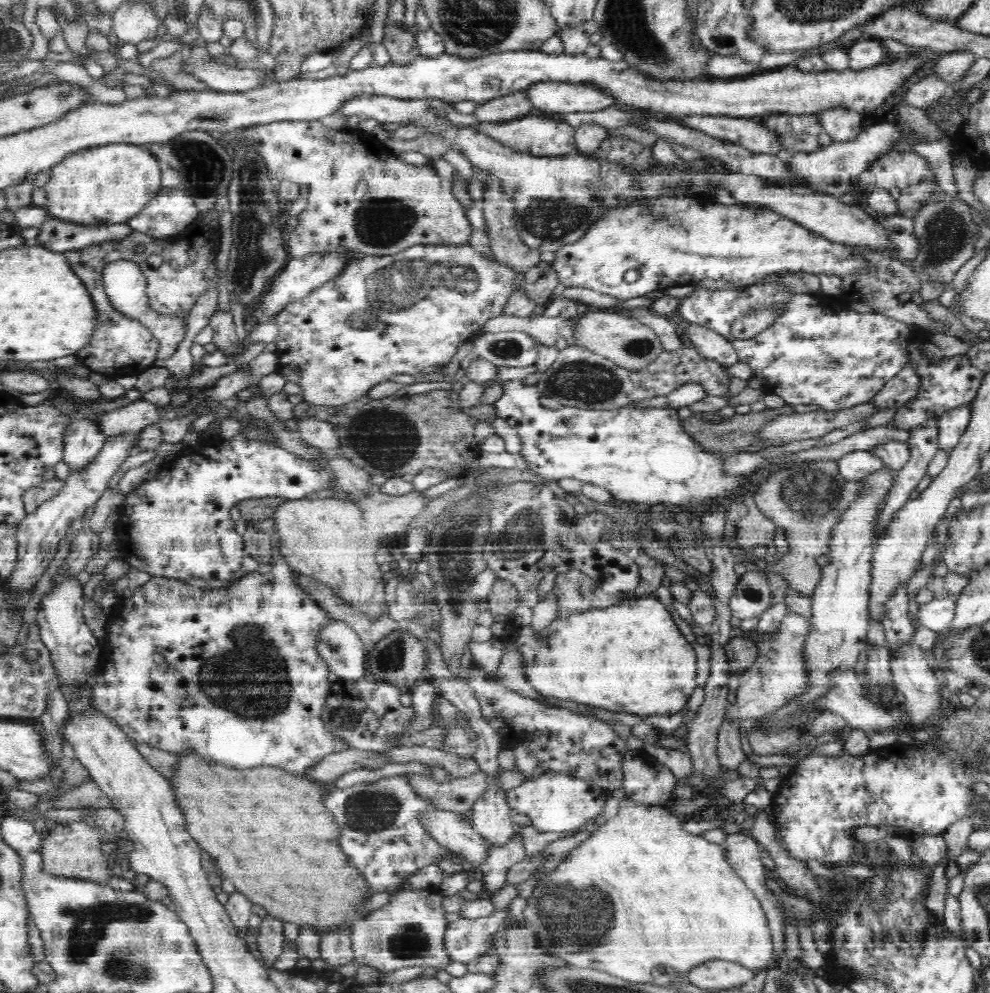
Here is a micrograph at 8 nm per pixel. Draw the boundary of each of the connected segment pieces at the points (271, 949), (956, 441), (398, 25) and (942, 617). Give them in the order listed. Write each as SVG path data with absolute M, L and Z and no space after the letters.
M267 916L258 926L257 932L256 944L258 945L258 952L262 956L263 966L270 970L274 968L276 961L283 952L283 942L285 941L282 934L283 923L274 921Z
M969 408L952 410L950 414L940 420L938 430L938 449L948 456L960 445L962 436L967 432L969 424Z
M404 19L402 21L385 20L384 36L381 43L386 47L392 63L404 65L419 58L414 33L406 30Z
M953 594L936 596L922 612L918 613L919 622L926 628L940 634L953 621L956 610L956 597Z

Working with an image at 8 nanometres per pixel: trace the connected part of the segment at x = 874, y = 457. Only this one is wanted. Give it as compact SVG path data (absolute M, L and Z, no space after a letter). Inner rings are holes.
M872 451L848 452L839 460L840 474L846 479L866 479L886 470L882 458Z

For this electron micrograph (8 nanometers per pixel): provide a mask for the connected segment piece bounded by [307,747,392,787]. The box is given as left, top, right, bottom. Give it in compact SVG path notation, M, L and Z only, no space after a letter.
M352 747L343 753L326 757L307 774L307 777L312 781L321 782L331 787L332 783L346 772L352 772L352 770L378 770L386 764L392 764L392 758L388 758L384 753Z

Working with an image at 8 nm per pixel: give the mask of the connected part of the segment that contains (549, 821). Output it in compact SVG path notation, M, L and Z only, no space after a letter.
M544 772L536 778L524 780L507 794L509 805L532 820L532 826L542 832L561 832L567 835L575 832L591 818L604 812L609 791L594 786L578 777L566 776L560 773Z

